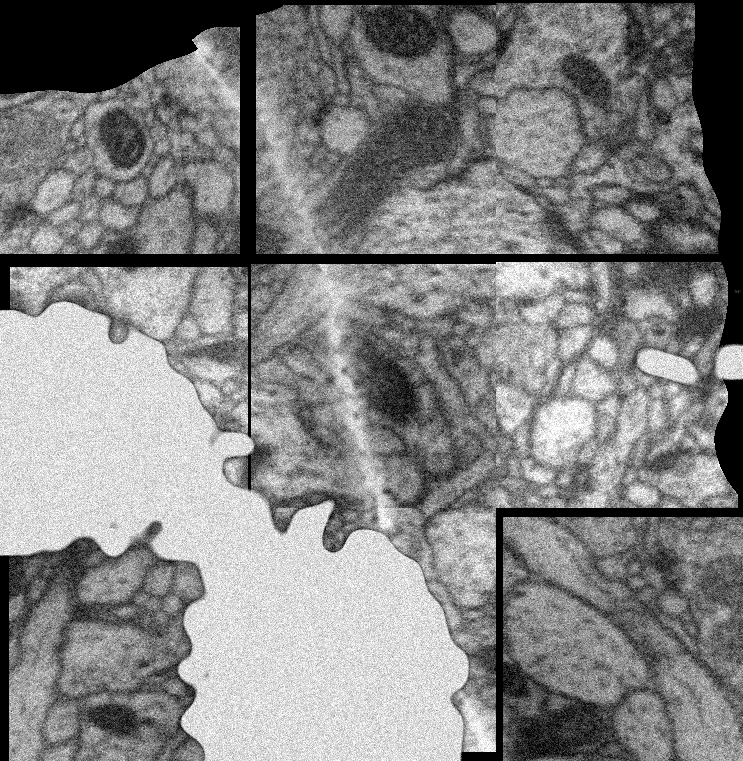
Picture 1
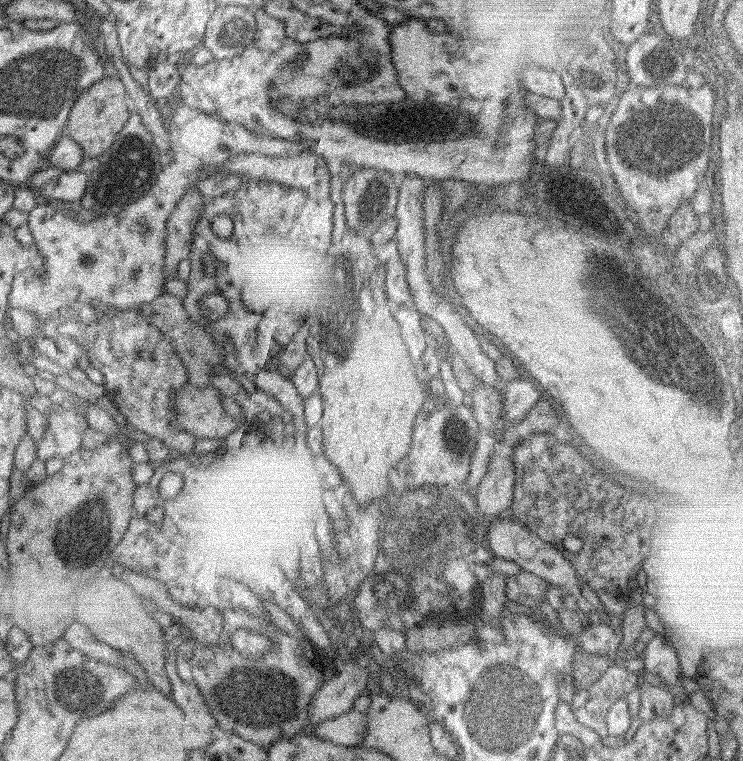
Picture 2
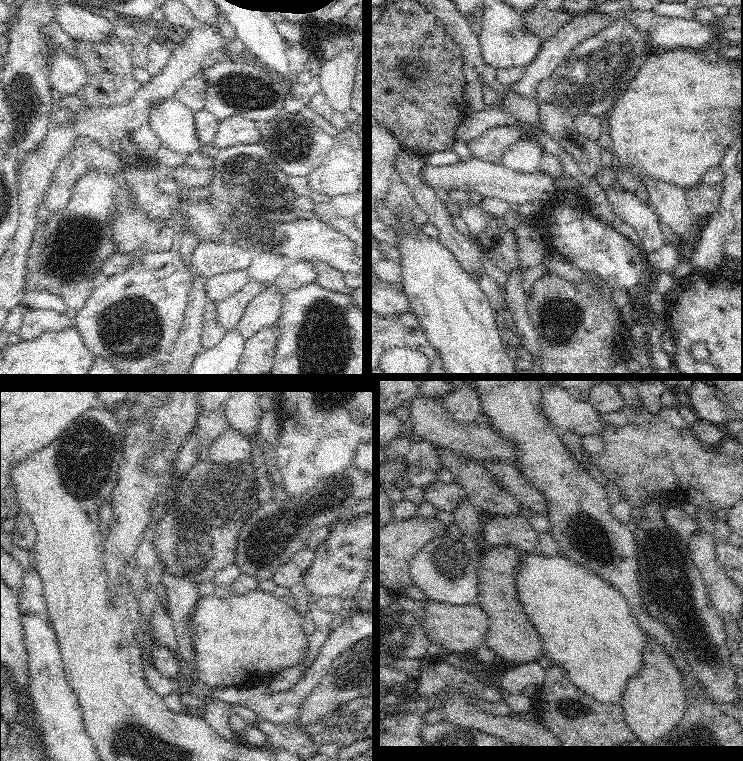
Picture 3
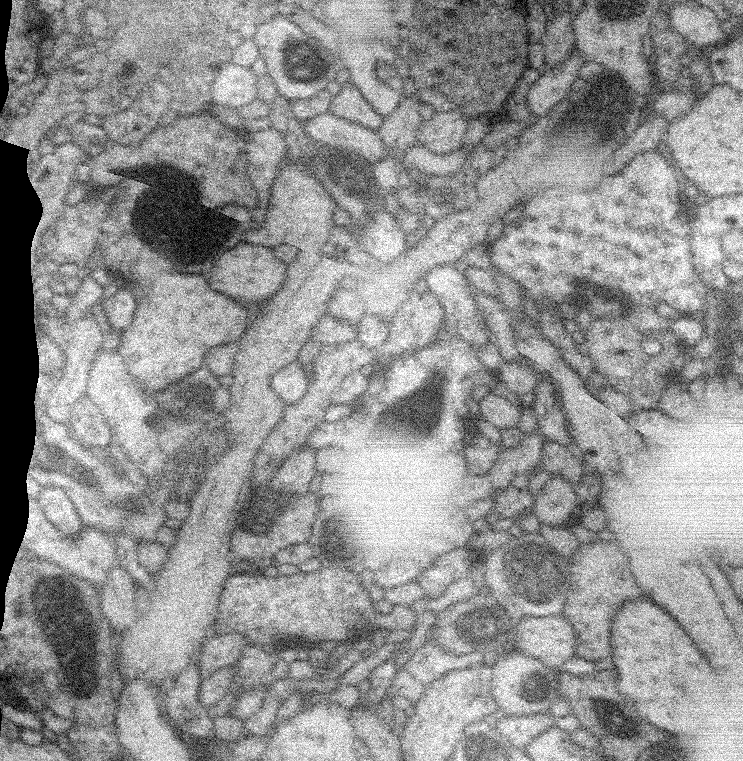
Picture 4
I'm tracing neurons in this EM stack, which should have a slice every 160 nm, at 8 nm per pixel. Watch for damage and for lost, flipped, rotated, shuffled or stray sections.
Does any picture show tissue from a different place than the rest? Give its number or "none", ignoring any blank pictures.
2

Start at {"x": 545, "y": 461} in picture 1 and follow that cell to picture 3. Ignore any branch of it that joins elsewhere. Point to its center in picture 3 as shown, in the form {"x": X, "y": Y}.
{"x": 567, "y": 413}

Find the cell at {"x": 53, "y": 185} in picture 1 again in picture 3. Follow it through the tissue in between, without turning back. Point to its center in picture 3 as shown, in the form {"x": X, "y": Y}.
{"x": 172, "y": 122}

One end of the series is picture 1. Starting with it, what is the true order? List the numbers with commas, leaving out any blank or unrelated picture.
1, 4, 3

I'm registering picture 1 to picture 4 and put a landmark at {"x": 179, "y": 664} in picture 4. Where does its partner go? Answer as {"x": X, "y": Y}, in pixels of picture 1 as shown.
{"x": 38, "y": 720}

